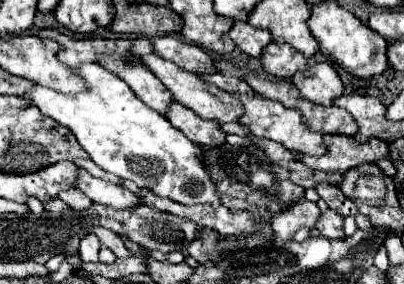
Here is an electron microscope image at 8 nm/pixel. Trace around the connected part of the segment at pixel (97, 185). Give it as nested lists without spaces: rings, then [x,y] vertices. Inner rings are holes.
[[[80,169],[78,173],[78,189],[82,189],[94,203],[102,203],[112,209],[132,209],[136,205],[142,205],[140,195],[136,195],[134,191],[126,191],[126,187],[96,179],[84,169]]]

